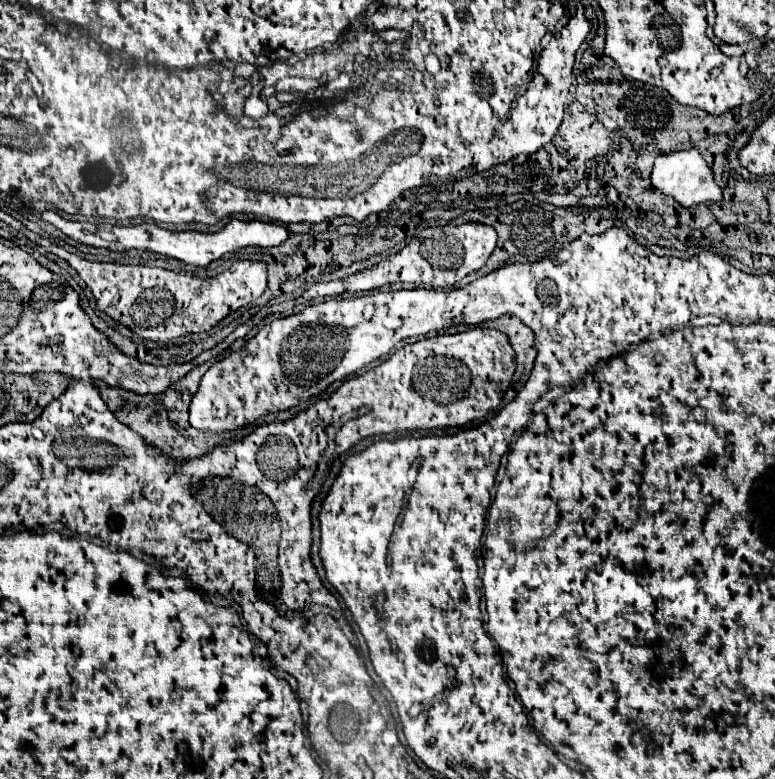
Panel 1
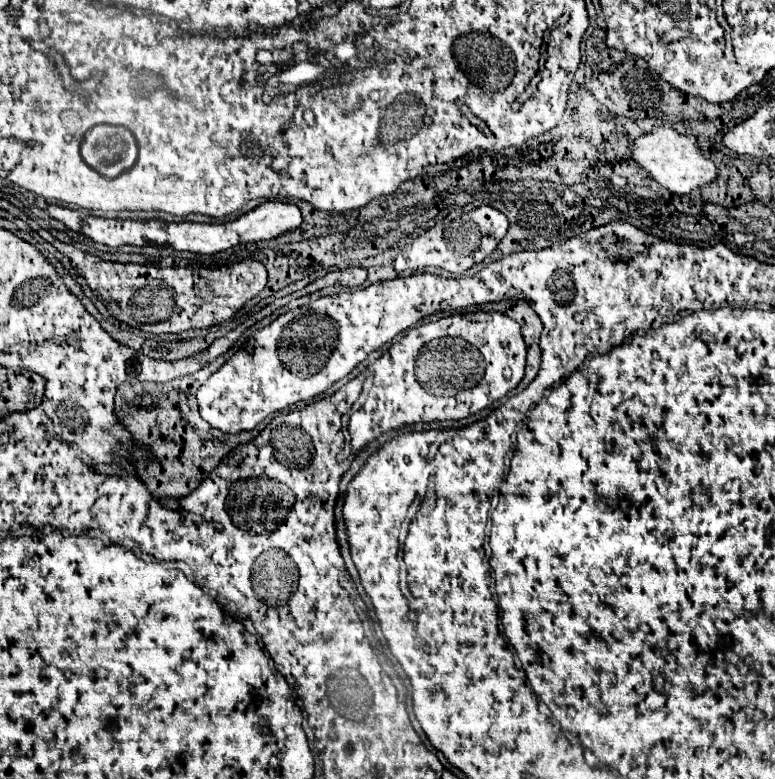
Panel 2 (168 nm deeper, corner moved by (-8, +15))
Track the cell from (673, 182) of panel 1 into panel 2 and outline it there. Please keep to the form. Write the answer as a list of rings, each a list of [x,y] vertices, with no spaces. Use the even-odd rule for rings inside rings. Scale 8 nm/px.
[[[658,126],[658,128],[650,130],[648,134],[640,136],[632,146],[632,156],[644,170],[650,172],[650,176],[660,186],[664,186],[666,190],[680,194],[680,196],[690,194],[694,188],[702,188],[706,184],[714,182],[718,176],[716,164],[702,154],[700,146],[696,144],[696,138],[678,134],[670,126]]]

